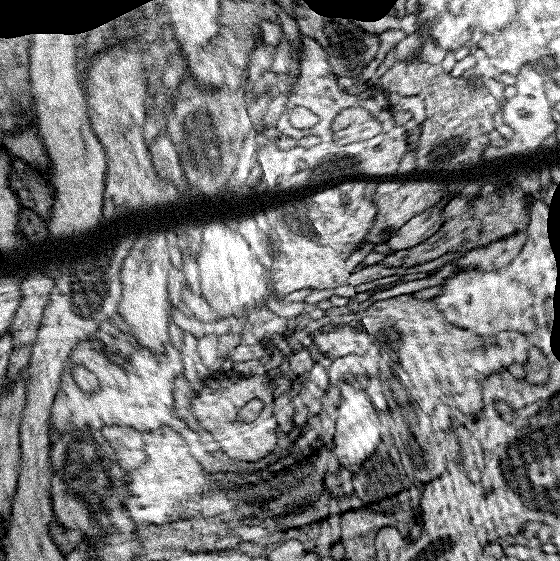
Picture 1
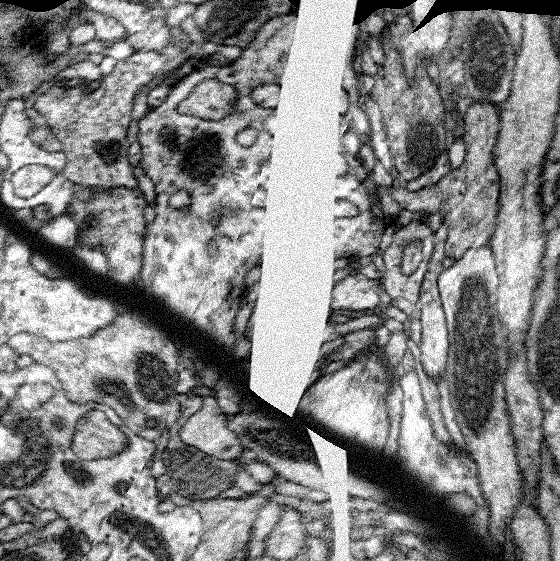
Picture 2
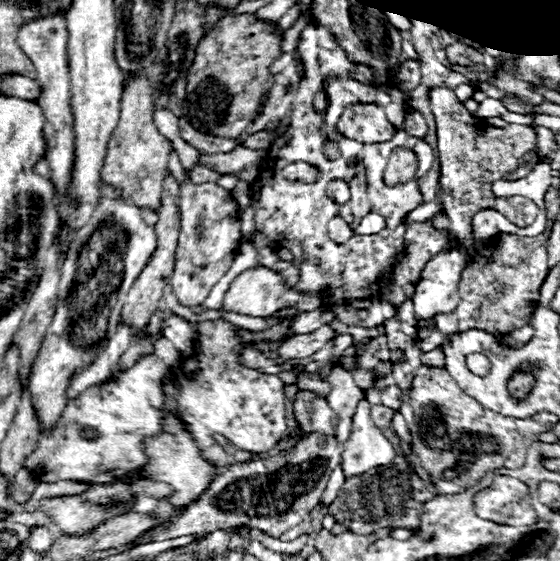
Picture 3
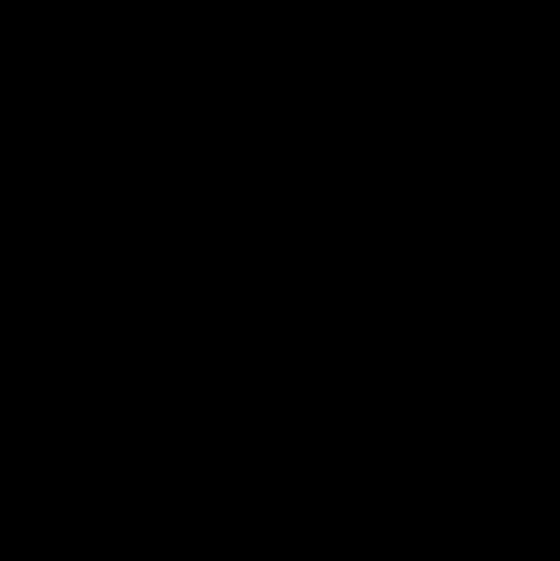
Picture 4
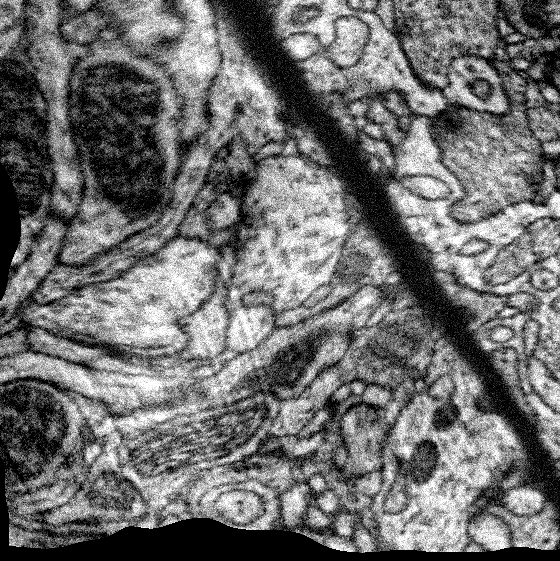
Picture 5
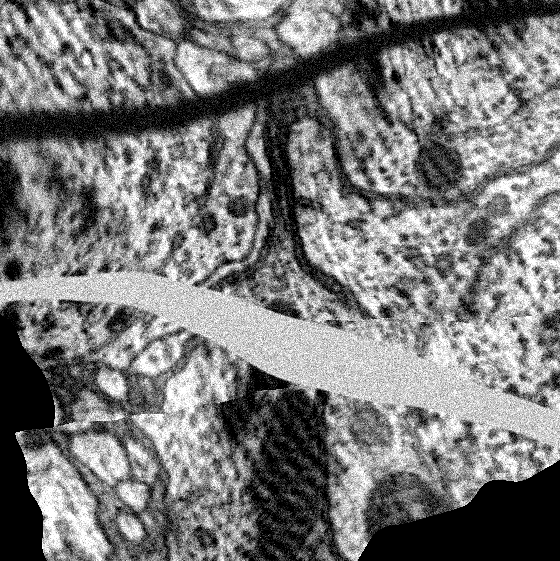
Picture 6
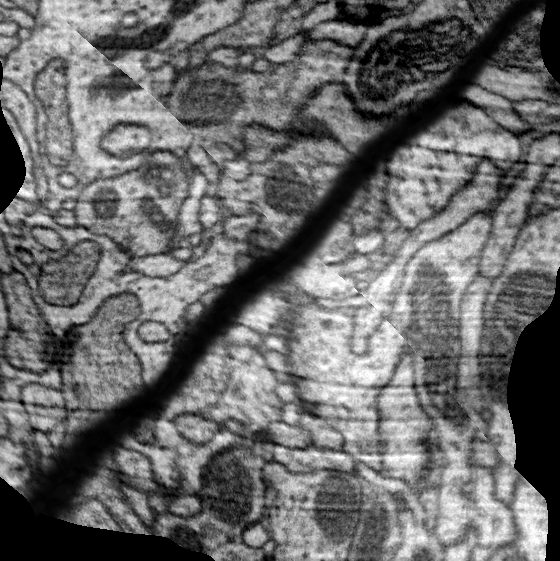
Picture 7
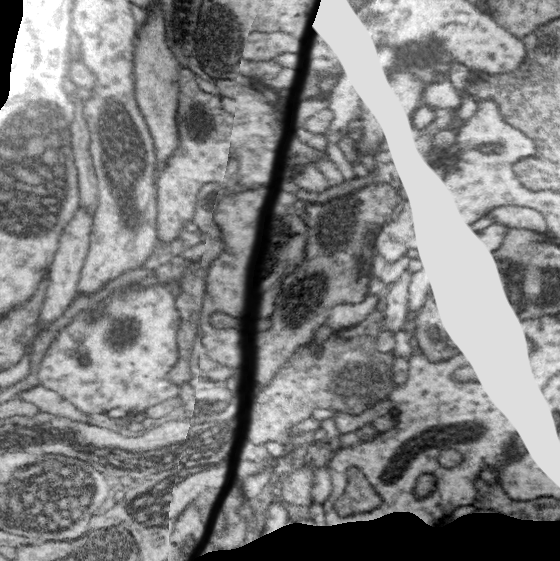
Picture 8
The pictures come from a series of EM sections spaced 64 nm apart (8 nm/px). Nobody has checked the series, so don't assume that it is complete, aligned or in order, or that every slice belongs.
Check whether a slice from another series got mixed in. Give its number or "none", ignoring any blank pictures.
6

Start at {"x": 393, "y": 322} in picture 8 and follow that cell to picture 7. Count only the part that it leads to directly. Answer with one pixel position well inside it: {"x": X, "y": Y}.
{"x": 208, "y": 215}

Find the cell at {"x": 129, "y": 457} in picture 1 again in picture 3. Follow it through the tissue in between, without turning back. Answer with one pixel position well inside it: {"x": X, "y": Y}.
{"x": 148, "y": 488}

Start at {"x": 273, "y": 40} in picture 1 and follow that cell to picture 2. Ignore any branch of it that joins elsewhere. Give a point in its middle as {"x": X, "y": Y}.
{"x": 375, "y": 25}

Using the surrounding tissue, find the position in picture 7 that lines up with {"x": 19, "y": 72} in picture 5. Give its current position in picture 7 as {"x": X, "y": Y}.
{"x": 496, "y": 385}

